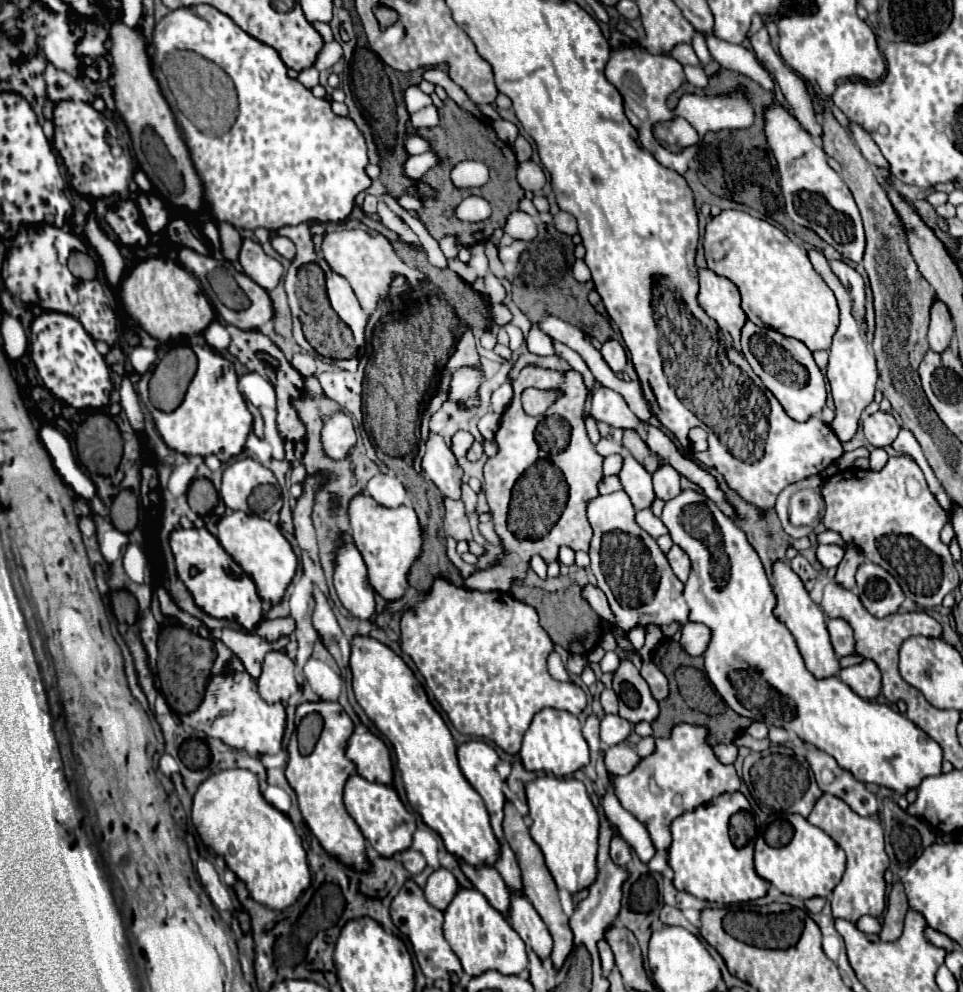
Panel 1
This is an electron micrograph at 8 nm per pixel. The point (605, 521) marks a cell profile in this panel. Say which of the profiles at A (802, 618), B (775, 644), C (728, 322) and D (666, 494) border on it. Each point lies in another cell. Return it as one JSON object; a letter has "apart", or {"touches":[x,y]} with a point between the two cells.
{"A":"apart","B":{"touches":[685,602]},"C":"apart","D":"apart"}

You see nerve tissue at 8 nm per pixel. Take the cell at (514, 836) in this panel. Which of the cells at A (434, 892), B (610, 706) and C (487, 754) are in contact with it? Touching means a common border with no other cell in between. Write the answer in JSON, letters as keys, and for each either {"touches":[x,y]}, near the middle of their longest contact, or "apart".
{"A":"apart","B":"apart","C":{"touches":[502,820]}}

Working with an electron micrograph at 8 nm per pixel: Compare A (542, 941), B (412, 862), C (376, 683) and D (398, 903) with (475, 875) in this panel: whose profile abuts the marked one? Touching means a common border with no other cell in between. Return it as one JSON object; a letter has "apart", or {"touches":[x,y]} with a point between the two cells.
{"A":{"touches":[509,905]},"B":"apart","C":{"touches":[475,867]},"D":"apart"}

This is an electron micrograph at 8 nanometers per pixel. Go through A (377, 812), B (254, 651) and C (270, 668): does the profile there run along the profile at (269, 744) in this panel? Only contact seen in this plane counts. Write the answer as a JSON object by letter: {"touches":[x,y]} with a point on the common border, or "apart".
{"A":"apart","B":{"touches":[242,663]},"C":{"touches":[263,699]}}

